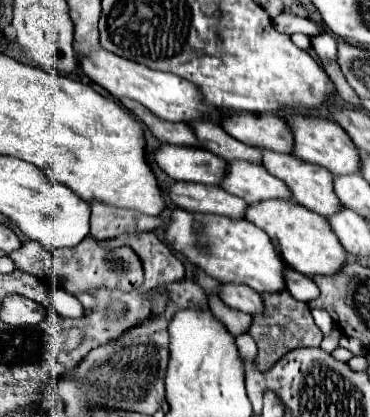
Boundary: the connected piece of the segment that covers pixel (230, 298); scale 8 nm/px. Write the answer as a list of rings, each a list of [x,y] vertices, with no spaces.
[[[222,285],[220,299],[228,307],[238,309],[238,311],[248,313],[248,315],[260,315],[264,311],[264,299],[262,299],[262,295],[258,295],[256,291],[250,291],[250,287]]]

